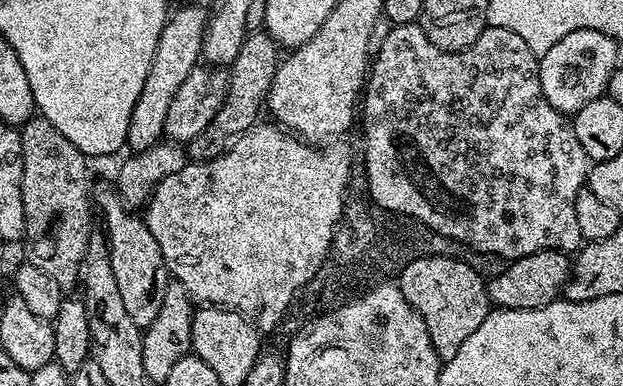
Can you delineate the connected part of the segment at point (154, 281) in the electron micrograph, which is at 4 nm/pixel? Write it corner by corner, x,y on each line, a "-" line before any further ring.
116,188
101,189
98,193
96,190
95,209
101,212
105,220
103,232
109,242
111,271
115,271
115,284
119,287
127,315
134,321
135,327
145,330
155,323
163,307
163,294
171,280
163,251
159,251
159,243
155,243
155,235
151,235
144,220
133,214
136,212
121,200

